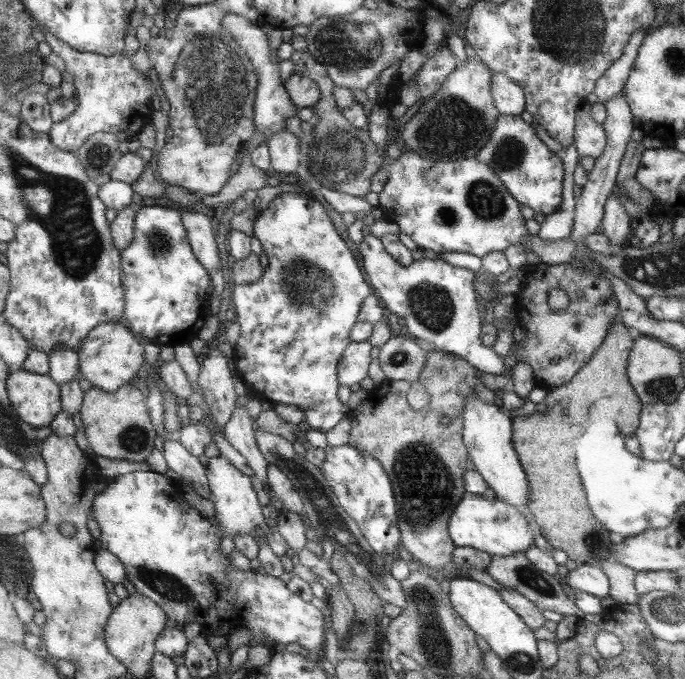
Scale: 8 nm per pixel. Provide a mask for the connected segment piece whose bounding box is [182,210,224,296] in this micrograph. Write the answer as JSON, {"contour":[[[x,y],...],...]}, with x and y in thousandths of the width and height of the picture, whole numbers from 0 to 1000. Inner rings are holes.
{"contour":[[[266,309],[266,324],[274,339],[276,358],[280,361],[282,371],[311,409],[315,433],[321,436],[327,424],[327,409],[315,351],[309,339],[314,323],[289,311]]]}

